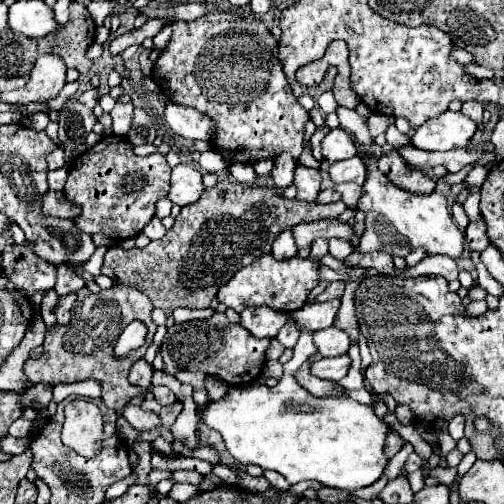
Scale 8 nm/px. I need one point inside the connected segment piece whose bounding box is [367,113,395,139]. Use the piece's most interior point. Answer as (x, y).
(377, 124)

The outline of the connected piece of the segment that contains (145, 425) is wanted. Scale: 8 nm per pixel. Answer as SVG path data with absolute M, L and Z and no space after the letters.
M127 407L123 409L123 417L137 429L137 431L155 431L161 429L161 417L153 411L145 411L141 407Z

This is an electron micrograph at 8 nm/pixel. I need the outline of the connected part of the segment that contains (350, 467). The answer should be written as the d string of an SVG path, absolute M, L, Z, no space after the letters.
M339 299L325 303L303 305L295 311L295 319L303 333L293 347L293 359L285 365L283 379L277 387L267 387L257 381L249 385L231 385L219 401L209 401L199 411L199 421L221 433L227 451L241 465L259 465L281 473L291 485L315 479L327 487L359 489L375 483L387 465L383 455L387 425L373 413L373 407L345 399L317 399L309 395L293 379L299 367L297 359L307 359L315 353L311 339L313 329L331 327L339 309Z

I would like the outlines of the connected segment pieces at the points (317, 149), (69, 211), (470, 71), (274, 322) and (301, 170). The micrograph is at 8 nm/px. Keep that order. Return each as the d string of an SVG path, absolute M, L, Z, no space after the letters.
M323 127L321 131L315 131L315 133L313 133L313 137L311 137L312 155L319 163L323 160L321 154L321 142L327 133L329 133L329 127Z
M51 189L45 193L41 201L41 211L51 217L63 217L63 219L73 219L81 213L81 209L71 205L61 191L51 191Z
M477 63L465 65L465 70L468 75L477 79L492 79L495 74L493 70L480 66Z
M265 305L241 311L241 325L259 339L273 339L285 323L285 313L277 313L277 309L269 309Z
M295 165L295 187L297 187L297 199L299 201L315 201L319 193L319 183L321 175L319 169Z

